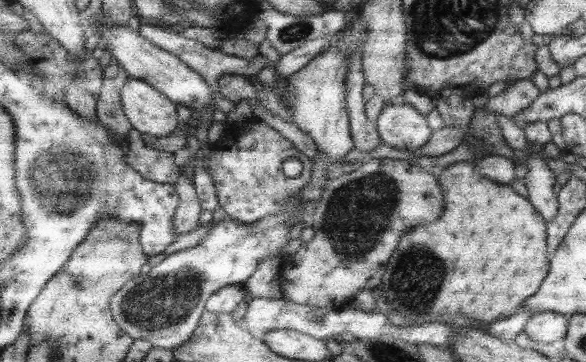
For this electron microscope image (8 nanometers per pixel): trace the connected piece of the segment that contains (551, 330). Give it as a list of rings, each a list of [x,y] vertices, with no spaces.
[[[553,311],[536,312],[525,325],[524,333],[533,339],[532,343],[550,345],[563,341],[567,334],[569,316]]]

